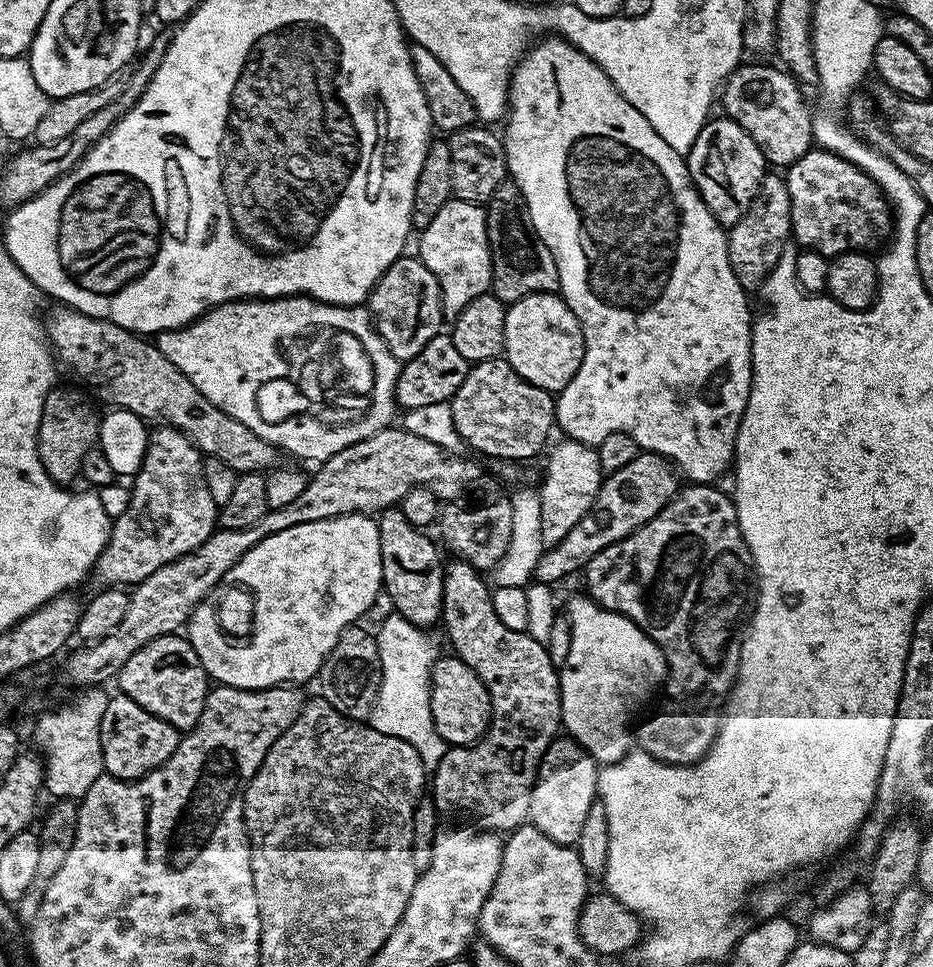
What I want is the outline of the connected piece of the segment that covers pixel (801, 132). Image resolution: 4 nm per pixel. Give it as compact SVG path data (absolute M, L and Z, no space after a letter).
M764 62L752 63L756 64L741 63L724 81L724 87L718 96L719 103L724 103L723 115L738 122L738 126L742 126L742 130L746 130L750 138L754 138L758 150L762 150L769 165L787 166L798 162L798 158L802 158L802 154L806 154L814 144L813 109L808 109L808 104L800 93L801 85L792 73L780 66L771 68L768 64L760 64Z

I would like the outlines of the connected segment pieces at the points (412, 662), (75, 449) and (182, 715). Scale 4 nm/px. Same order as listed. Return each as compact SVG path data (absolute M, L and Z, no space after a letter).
M396 613L386 618L377 633L379 661L382 662L382 678L378 698L369 716L371 727L382 734L402 738L410 746L414 746L423 766L427 771L435 771L438 762L449 750L449 745L434 726L433 714L430 712L430 690L432 666L440 656L440 644L432 636L426 634L423 627L412 624Z
M53 387L47 394L46 402L43 403L42 417L39 418L38 434L36 435L36 449L47 476L56 484L68 486L71 485L72 480L75 481L79 477L83 458L99 441L101 417L99 411L96 412L93 404L80 391L60 387Z
M173 634L154 638L154 642L146 642L122 666L118 677L119 691L129 696L142 710L150 710L154 718L162 718L162 722L170 722L182 734L189 732L202 718L202 710L206 706L206 698L210 691L210 677L202 666L192 643L183 635Z

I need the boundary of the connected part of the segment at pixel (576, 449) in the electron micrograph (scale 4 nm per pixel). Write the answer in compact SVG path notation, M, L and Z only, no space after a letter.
M561 439L561 444L553 443L547 453L548 465L544 468L544 481L538 487L540 499L541 542L545 549L558 546L566 534L592 508L594 498L600 489L602 473L598 454L591 444L583 444L577 440Z

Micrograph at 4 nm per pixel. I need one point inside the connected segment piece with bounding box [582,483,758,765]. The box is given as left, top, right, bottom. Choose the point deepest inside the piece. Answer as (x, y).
(686, 578)

